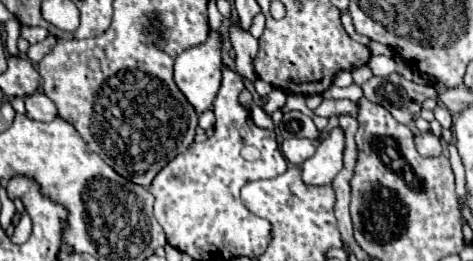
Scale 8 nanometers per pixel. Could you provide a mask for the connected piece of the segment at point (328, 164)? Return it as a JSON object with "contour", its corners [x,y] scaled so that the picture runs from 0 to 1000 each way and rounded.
{"contour":[[[715,479],[698,502],[689,533],[677,540],[668,586],[643,617],[638,686],[651,709],[698,709],[702,686],[719,663],[727,625],[727,556],[732,510]]]}

